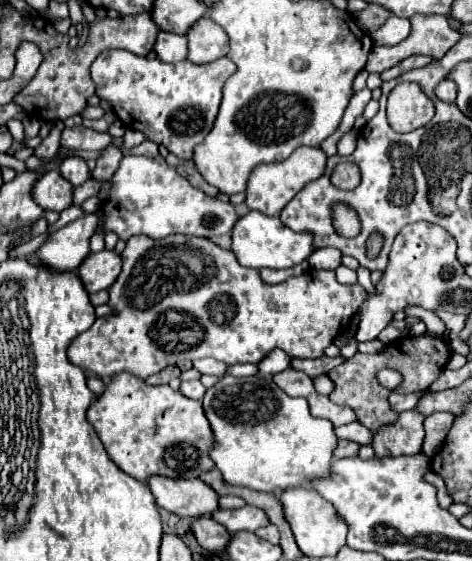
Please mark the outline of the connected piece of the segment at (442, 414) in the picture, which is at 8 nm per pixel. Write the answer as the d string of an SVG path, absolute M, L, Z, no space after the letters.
M436 411L424 419L424 429L426 429L426 437L422 445L424 455L436 455L436 451L442 447L448 435L448 429L452 427L452 419L454 415L446 411Z

